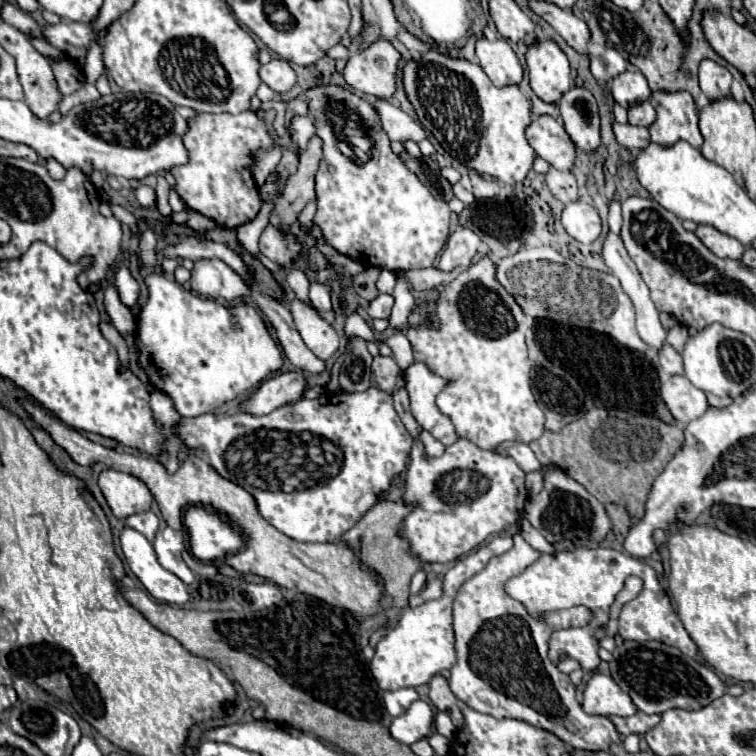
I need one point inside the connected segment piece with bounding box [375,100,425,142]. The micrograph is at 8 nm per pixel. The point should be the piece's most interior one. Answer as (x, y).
(399, 126)

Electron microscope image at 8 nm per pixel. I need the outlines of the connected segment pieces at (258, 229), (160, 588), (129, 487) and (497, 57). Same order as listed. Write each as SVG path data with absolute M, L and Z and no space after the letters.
M271 202L271 204L263 204L263 208L261 208L261 212L259 212L259 216L257 216L255 220L251 220L251 222L247 222L247 224L243 224L243 226L237 228L239 242L241 242L243 248L245 248L247 252L251 252L253 256L259 252L257 242L259 242L259 236L261 236L263 228L267 226L271 208L273 208L273 202Z
M125 526L119 542L131 572L141 580L145 590L155 600L167 604L185 604L189 600L185 584L157 562L151 542L141 532Z
M111 468L99 474L99 488L113 516L119 520L125 520L131 514L149 510L153 502L149 488L139 478Z
M479 38L475 44L475 56L479 60L479 66L485 70L485 74L495 86L521 84L523 70L507 40Z

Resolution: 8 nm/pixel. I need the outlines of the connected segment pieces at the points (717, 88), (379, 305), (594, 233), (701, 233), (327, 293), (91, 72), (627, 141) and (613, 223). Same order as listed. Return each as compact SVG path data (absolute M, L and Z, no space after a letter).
M701 60L699 64L699 86L711 100L711 96L729 96L731 86L731 74L725 66L717 64L715 60Z
M379 294L371 304L369 304L369 316L371 318L389 318L391 308L393 308L393 296L391 294Z
M581 200L565 204L561 224L569 236L583 244L595 242L601 234L601 218L597 208Z
M697 226L695 234L719 258L741 260L743 252L745 252L745 248L743 248L743 244L739 240L735 240L735 238L731 238L727 234L721 234L711 226Z
M313 282L310 284L309 299L317 310L329 312L331 310L331 288L323 282Z
M97 40L97 42L93 42L91 50L87 52L87 62L85 62L85 70L83 70L87 84L95 84L97 78L105 72L103 62L101 62L101 48L103 48L103 42Z
M613 124L613 132L617 136L617 142L627 150L645 150L649 146L649 130L631 126L631 124Z
M613 202L611 206L609 206L609 228L615 232L615 234L619 234L619 230L621 230L621 206L619 206L619 202Z

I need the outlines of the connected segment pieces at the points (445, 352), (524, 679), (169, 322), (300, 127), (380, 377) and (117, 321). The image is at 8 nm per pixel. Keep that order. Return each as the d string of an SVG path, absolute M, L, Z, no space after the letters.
M485 254L479 262L471 264L461 272L453 282L443 286L439 298L435 300L435 318L437 326L427 326L427 320L421 326L409 326L405 330L407 340L411 342L413 356L417 362L427 364L427 368L447 380L447 386L437 396L437 408L451 418L459 438L471 440L483 450L495 450L503 442L521 442L529 444L543 434L545 416L539 404L533 398L529 372L531 360L527 358L525 346L525 314L515 298L499 284L497 264Z
M519 534L513 536L515 546L507 550L501 556L495 556L487 562L487 566L473 574L457 592L453 602L453 622L455 622L455 638L457 638L457 664L451 668L449 686L453 694L471 706L477 712L495 716L495 718L517 718L527 720L529 724L535 724L537 728L555 732L563 742L567 742L573 748L581 750L609 750L611 742L619 742L619 734L609 718L605 716L591 716L585 714L581 704L575 698L575 686L571 684L569 676L563 676L551 660L547 660L547 640L553 634L553 630L559 630L563 626L585 626L591 622L593 614L585 606L573 606L571 612L581 612L581 616L531 616L525 606L517 600L513 600L505 590L505 582L511 576L517 576L523 572L523 568L531 566L539 552L531 548Z
M157 272L147 274L145 284L149 288L149 300L139 314L137 326L137 348L141 354L139 362L147 372L151 384L173 398L175 408L181 416L199 416L211 412L223 402L233 400L239 394L259 386L263 378L281 368L281 350L255 308L247 304L225 308L215 300L195 296L175 280L167 280Z
M295 116L295 118L291 120L291 130L293 130L293 134L291 134L291 144L293 144L293 148L295 148L297 152L305 150L305 144L307 144L309 138L312 138L313 134L315 134L313 122L311 122L308 117Z
M375 356L371 372L375 386L387 394L393 394L395 390L405 386L403 370L397 366L393 356Z
M115 286L105 288L105 300L103 300L103 304L105 304L105 312L107 312L111 324L117 328L117 332L121 336L127 336L129 332L135 330L133 312L125 304L121 304L121 300L119 300L119 296L115 292Z

